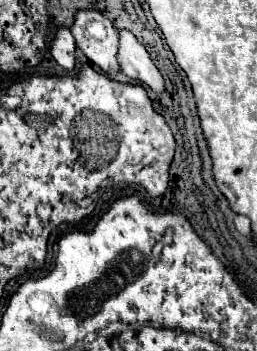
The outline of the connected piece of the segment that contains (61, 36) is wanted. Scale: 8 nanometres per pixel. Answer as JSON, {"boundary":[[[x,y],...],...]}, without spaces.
{"boundary":[[[66,28],[58,30],[50,52],[52,52],[54,60],[66,72],[74,72],[74,68],[76,68],[76,42],[74,42],[74,36],[70,30],[66,30]]]}

